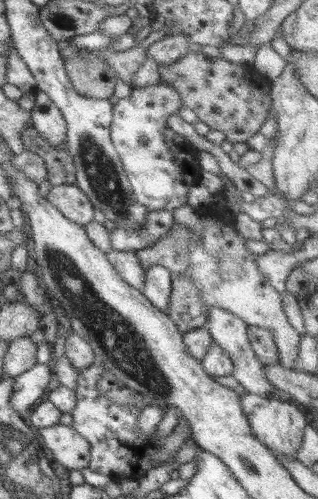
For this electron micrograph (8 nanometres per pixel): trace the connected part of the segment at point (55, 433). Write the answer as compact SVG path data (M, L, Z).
M57 424L36 429L44 440L48 453L67 472L82 470L89 465L91 454L88 441L71 426Z

